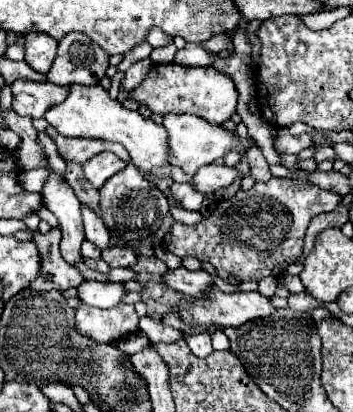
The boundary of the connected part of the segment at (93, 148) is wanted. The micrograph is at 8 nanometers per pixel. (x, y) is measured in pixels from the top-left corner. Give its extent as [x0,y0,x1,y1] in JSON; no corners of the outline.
[46,127,130,164]

